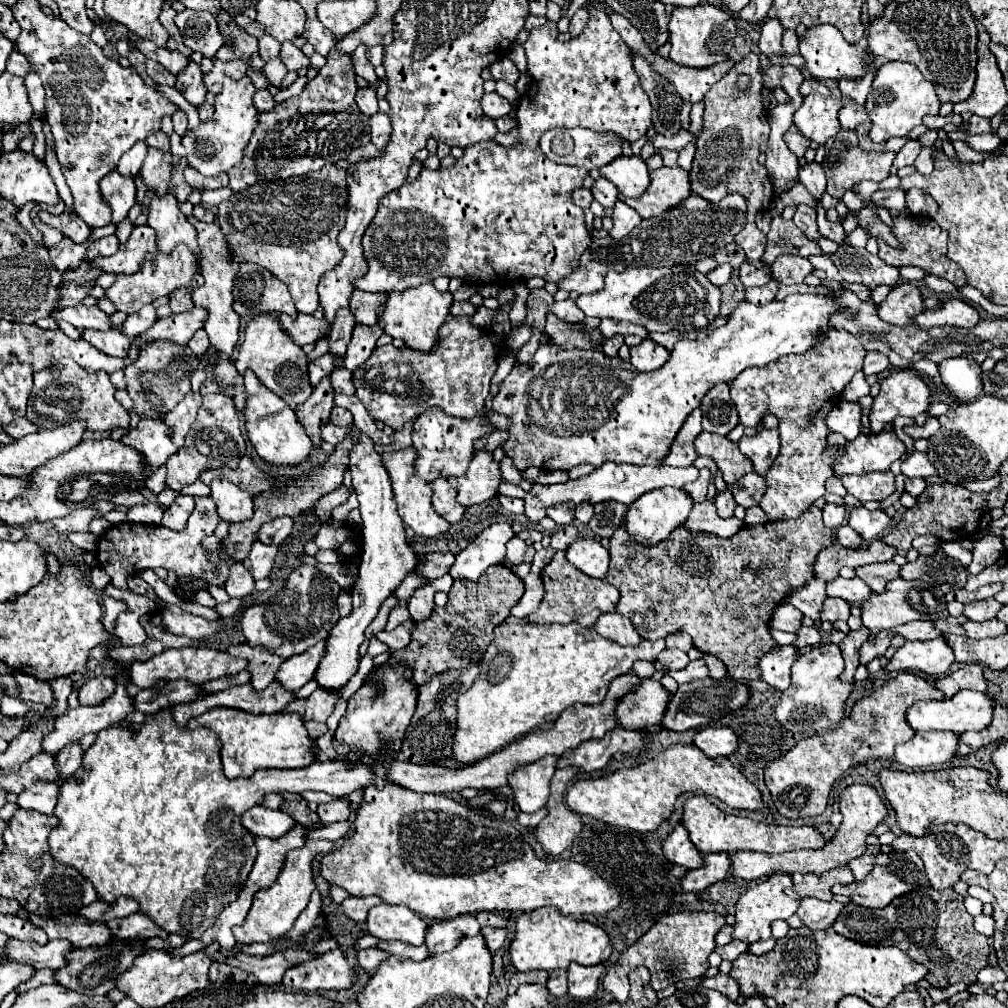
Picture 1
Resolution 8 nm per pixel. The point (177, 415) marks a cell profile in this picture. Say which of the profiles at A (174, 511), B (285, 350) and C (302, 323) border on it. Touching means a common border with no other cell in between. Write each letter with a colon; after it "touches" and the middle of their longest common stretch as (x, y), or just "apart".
A: apart
B: apart
C: apart

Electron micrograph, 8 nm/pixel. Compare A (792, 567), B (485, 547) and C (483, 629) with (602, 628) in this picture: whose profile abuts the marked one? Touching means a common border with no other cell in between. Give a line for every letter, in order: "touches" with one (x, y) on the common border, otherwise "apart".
A: touches (630, 623)
B: apart
C: apart

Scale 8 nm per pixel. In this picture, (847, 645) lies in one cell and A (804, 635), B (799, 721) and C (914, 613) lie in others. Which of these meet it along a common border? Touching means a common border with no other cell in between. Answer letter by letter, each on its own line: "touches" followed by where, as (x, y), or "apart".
A: apart
B: touches (843, 668)
C: touches (867, 630)

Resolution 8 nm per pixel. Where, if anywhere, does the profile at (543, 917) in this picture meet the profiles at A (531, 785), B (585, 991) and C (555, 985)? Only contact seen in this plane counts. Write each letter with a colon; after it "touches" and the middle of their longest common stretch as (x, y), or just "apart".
A: apart
B: touches (585, 965)
C: touches (558, 968)

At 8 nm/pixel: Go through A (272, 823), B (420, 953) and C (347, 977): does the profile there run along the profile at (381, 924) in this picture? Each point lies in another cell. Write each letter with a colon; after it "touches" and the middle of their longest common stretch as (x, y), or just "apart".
A: apart
B: touches (402, 942)
C: apart

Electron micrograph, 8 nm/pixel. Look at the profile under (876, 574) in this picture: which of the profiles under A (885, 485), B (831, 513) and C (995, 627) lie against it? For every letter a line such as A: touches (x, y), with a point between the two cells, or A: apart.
A: apart
B: apart
C: apart

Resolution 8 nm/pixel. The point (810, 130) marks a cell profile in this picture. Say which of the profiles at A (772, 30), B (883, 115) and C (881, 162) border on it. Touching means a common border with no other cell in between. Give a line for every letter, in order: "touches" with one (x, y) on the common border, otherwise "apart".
A: apart
B: apart
C: touches (833, 136)

